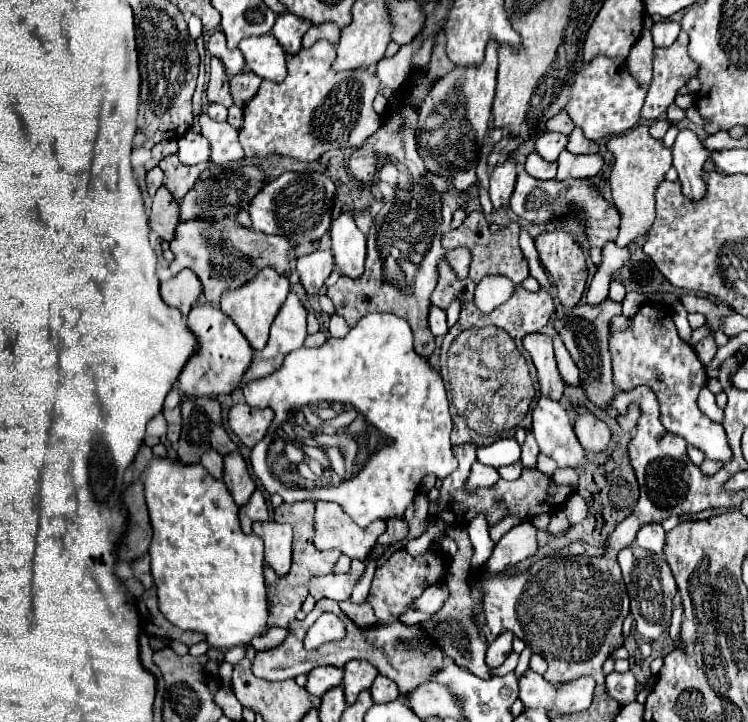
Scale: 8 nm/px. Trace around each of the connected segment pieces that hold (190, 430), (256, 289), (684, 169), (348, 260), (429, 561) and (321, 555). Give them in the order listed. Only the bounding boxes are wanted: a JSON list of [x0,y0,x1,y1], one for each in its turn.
[[179,397,237,465],[221,269,289,351],[673,131,709,199],[331,213,365,279],[367,551,447,623],[265,531,341,627]]

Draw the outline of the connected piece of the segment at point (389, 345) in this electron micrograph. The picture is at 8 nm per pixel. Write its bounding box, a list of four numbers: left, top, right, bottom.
[243,313,457,527]

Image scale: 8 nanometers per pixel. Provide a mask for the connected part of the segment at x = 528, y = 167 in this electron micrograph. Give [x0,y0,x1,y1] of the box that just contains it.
[525,153,557,179]

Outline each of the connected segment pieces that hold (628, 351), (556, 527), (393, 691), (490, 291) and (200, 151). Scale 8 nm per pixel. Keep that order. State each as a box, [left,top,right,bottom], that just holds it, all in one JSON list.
[[609,303,731,461],[548,512,570,534],[371,675,399,703],[475,275,513,313],[177,131,211,165]]

